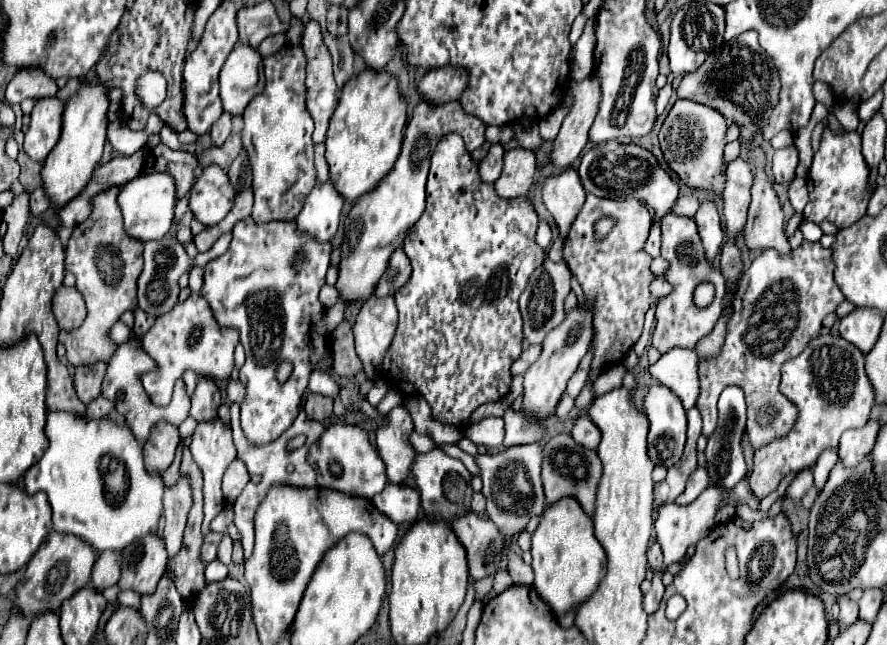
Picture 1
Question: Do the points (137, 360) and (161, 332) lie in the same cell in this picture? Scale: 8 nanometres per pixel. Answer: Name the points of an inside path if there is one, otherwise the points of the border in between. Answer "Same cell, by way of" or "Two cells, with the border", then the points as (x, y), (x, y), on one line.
Two cells, with the border (140, 343), (143, 350), (155, 361), (155, 369), (153, 371), (140, 375), (142, 385), (154, 405), (158, 407), (169, 405), (176, 381), (182, 378)

